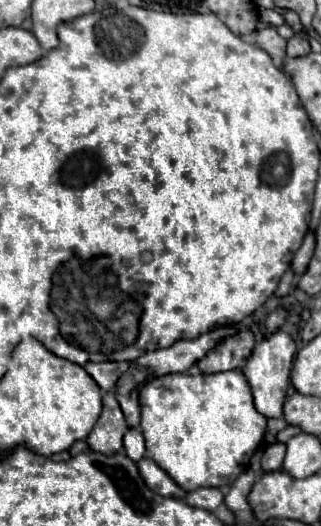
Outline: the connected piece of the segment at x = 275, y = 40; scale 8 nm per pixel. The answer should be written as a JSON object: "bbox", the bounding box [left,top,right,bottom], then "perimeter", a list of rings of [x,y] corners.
{"bbox":[256,24,286,68],"perimeter":[[[268,24],[268,26],[264,26],[262,30],[258,30],[256,44],[272,56],[272,60],[274,60],[274,64],[276,64],[278,68],[282,68],[282,64],[284,64],[284,60],[286,60],[286,40],[278,34],[276,26]]]}

